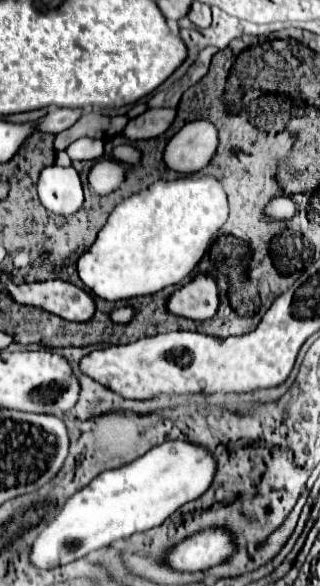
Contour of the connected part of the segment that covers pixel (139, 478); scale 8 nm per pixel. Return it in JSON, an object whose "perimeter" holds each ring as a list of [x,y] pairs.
{"perimeter":[[[168,441],[128,465],[104,471],[64,503],[60,513],[30,545],[28,559],[36,569],[52,569],[108,547],[118,539],[148,531],[164,523],[180,505],[200,497],[212,483],[214,469],[216,463],[208,449],[186,441]]]}

